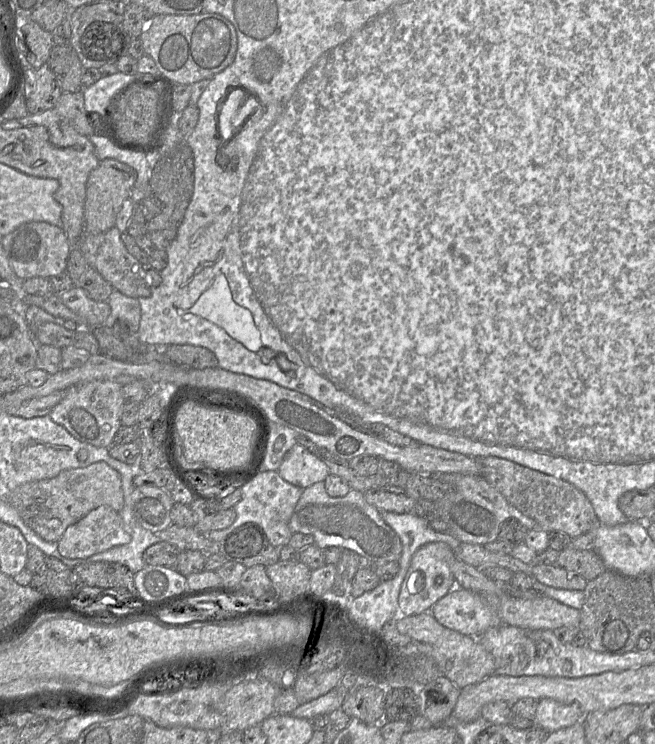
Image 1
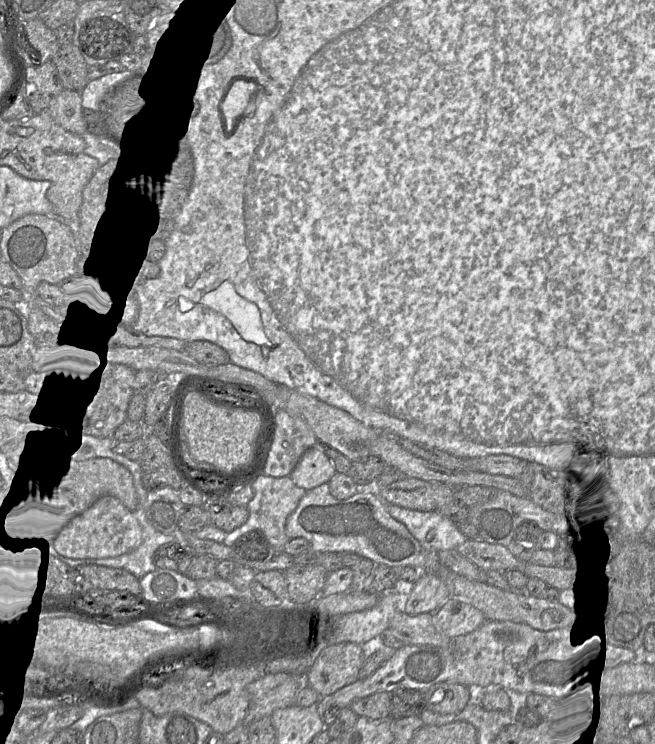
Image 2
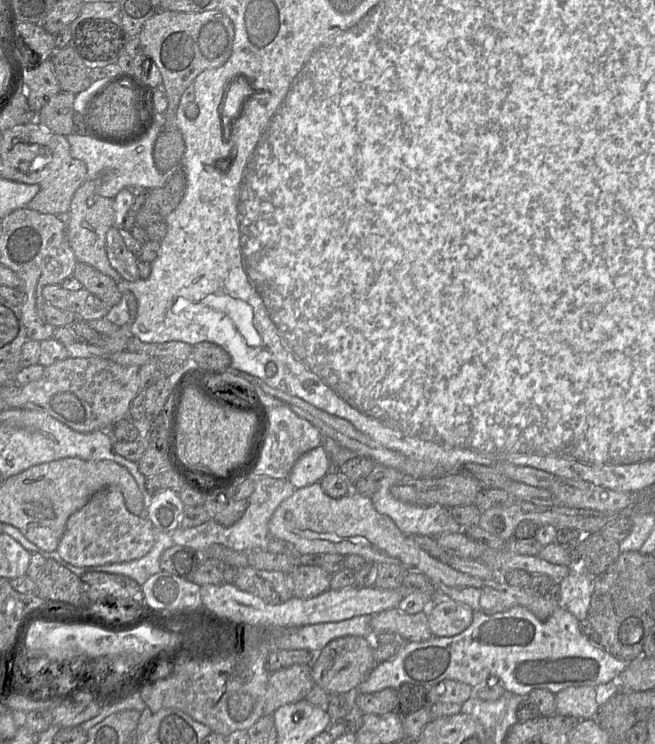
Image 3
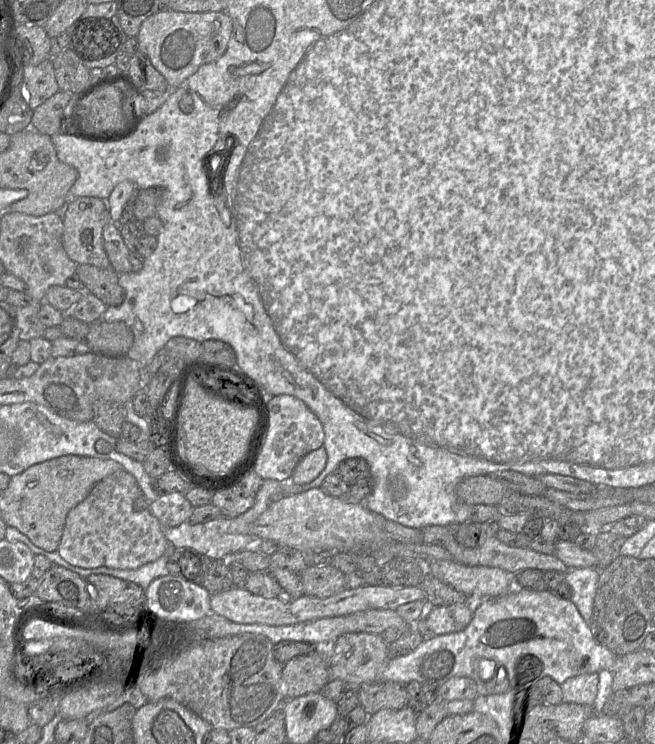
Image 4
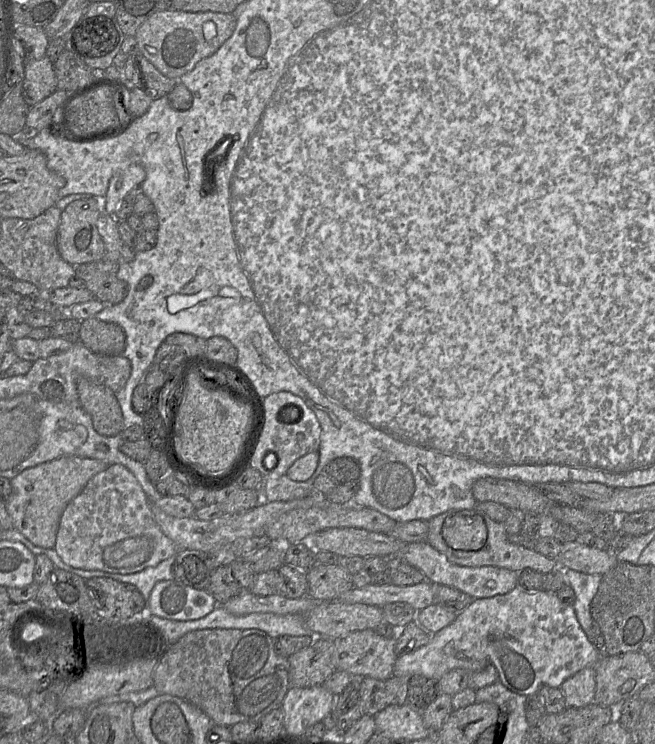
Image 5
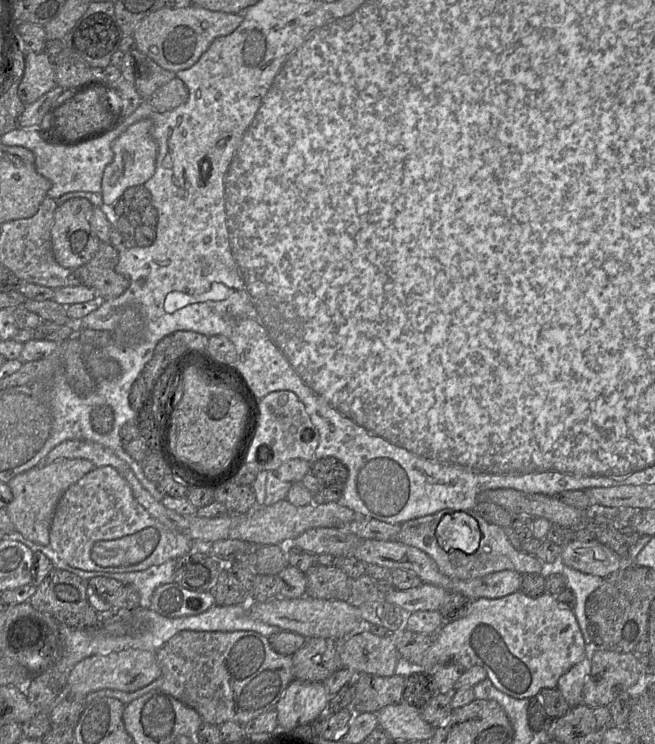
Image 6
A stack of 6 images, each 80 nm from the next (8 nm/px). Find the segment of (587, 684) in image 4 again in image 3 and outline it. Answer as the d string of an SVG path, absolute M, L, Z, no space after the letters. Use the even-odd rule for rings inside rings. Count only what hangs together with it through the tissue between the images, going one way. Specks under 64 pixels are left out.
M594 686L569 687L555 694L556 713L577 720L595 718L599 704Z

